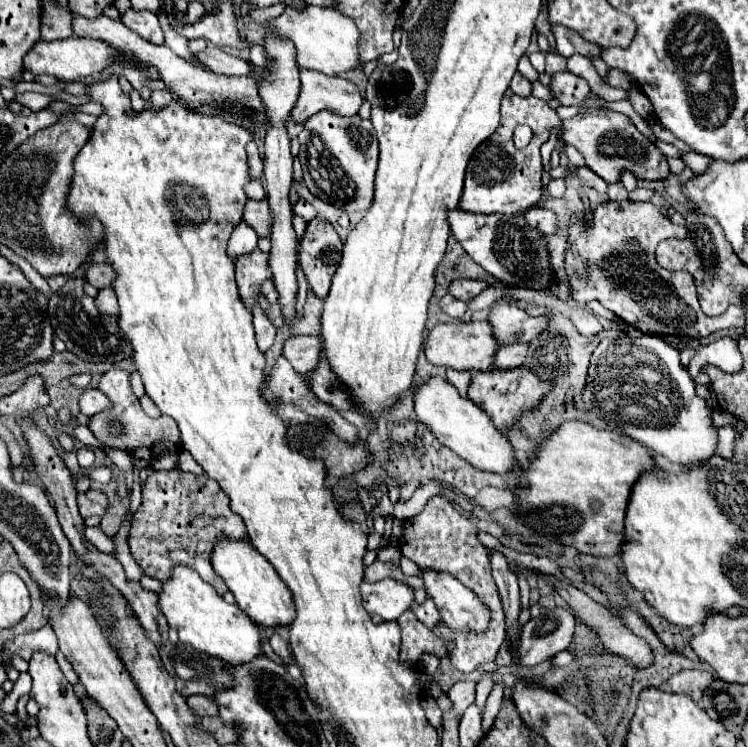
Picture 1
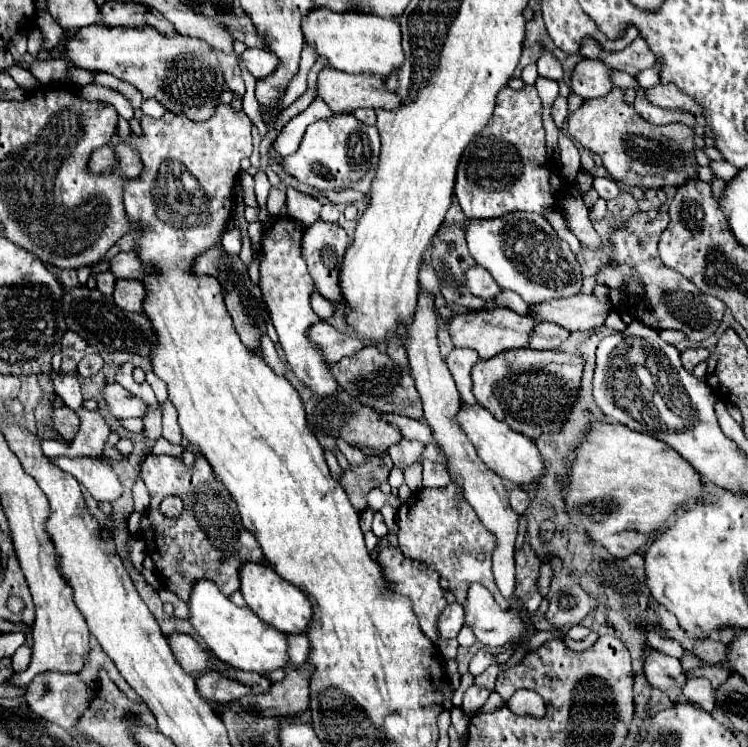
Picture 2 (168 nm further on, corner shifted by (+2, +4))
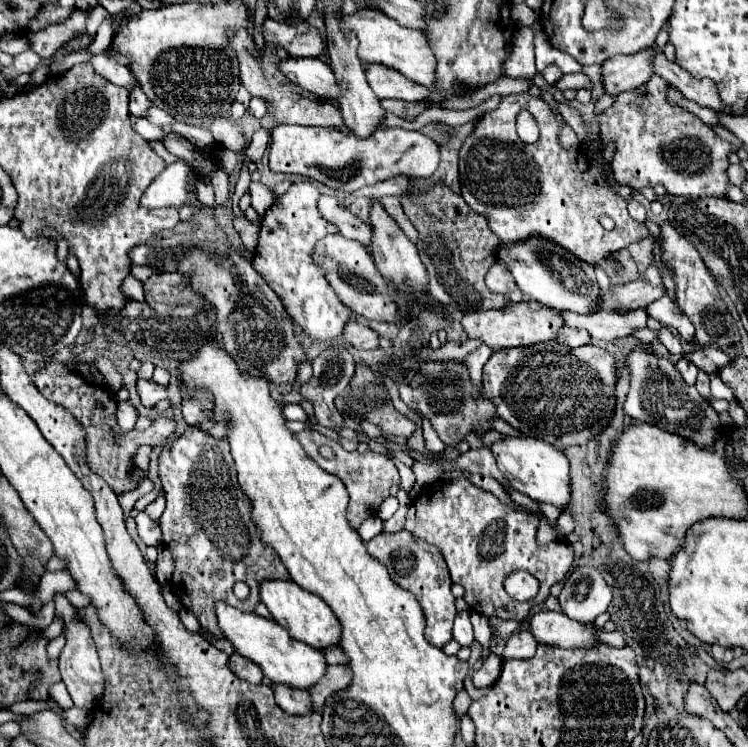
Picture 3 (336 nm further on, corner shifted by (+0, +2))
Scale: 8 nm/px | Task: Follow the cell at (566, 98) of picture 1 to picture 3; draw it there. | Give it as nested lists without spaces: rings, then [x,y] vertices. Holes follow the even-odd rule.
[[[646,48],[632,56],[612,56],[602,62],[602,84],[604,92],[610,96],[618,96],[620,92],[634,90],[642,86],[652,74],[652,52]]]

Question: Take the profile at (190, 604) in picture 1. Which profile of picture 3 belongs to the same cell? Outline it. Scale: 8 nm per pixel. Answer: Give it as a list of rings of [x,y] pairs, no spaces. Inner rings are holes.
[[[216,602],[216,618],[218,626],[222,630],[222,636],[234,646],[234,652],[246,660],[252,660],[258,664],[264,672],[264,676],[274,684],[290,684],[300,690],[308,690],[312,684],[320,680],[320,676],[326,672],[326,662],[322,652],[314,650],[312,646],[306,646],[300,640],[294,640],[280,624],[274,620],[262,618],[254,612],[246,614],[240,612],[234,606],[228,606],[224,602]]]

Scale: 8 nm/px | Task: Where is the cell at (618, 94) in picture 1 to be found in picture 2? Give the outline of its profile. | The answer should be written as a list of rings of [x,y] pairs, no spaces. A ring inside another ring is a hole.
[[[658,84],[647,89],[646,96],[660,108],[682,108],[692,112],[694,116],[704,116],[704,108],[692,96],[682,92],[676,84]]]

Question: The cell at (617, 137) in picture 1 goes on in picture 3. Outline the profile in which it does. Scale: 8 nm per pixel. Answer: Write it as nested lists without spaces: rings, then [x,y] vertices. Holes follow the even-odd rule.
[[[654,74],[638,90],[622,92],[614,104],[596,118],[602,144],[610,140],[616,144],[612,156],[614,180],[634,190],[662,184],[672,196],[726,198],[730,144],[720,140],[694,114],[670,106],[666,102],[666,88],[668,82]]]

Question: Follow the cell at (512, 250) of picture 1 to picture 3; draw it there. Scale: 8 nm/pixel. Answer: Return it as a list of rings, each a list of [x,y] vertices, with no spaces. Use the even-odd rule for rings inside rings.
[[[534,234],[526,240],[512,244],[500,242],[496,248],[496,262],[508,268],[508,272],[512,274],[516,286],[522,290],[526,300],[536,300],[548,308],[570,310],[578,314],[596,312],[600,286],[596,282],[594,268],[584,260],[576,258],[566,248],[554,244],[552,240]]]

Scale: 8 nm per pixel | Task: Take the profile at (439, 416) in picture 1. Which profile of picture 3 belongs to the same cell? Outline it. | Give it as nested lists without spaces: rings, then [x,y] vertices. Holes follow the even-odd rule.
[[[504,436],[490,444],[490,452],[496,458],[496,464],[510,486],[536,502],[548,502],[558,508],[564,508],[570,500],[570,482],[568,482],[568,460],[554,446],[546,444],[540,438],[530,436]]]

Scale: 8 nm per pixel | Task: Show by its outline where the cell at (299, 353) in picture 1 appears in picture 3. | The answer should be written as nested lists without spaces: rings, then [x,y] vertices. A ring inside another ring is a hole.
[[[350,320],[348,324],[344,324],[342,338],[344,338],[344,344],[354,350],[378,348],[378,334],[366,324],[360,324],[356,320]]]

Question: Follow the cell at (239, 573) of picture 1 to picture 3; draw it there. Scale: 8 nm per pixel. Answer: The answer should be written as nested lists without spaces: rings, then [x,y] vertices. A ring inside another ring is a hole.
[[[262,580],[260,582],[260,600],[266,604],[270,610],[274,622],[278,622],[292,638],[310,644],[312,648],[326,648],[326,646],[336,646],[338,636],[340,636],[340,624],[330,606],[314,596],[312,592],[300,588],[292,580]]]

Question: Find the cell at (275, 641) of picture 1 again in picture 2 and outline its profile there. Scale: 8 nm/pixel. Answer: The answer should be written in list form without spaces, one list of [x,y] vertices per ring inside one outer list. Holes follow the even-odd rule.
[[[290,634],[288,636],[288,654],[290,654],[290,660],[294,666],[300,666],[308,660],[308,654],[310,654],[310,642],[308,642],[308,636],[304,634]]]

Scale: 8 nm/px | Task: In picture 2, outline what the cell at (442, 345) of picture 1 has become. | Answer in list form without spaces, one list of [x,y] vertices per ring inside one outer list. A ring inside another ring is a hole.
[[[496,306],[492,310],[466,310],[452,318],[450,322],[450,336],[454,346],[472,348],[480,354],[480,358],[492,358],[504,350],[522,348],[528,344],[530,332],[534,330],[536,320],[532,316],[520,316],[510,308]]]

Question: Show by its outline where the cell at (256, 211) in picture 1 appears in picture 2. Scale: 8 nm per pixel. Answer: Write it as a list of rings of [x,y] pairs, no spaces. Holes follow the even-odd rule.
[[[288,186],[286,206],[288,206],[288,216],[292,216],[308,226],[314,224],[316,220],[320,220],[322,202],[310,194],[304,194],[304,192],[292,188],[292,186]]]

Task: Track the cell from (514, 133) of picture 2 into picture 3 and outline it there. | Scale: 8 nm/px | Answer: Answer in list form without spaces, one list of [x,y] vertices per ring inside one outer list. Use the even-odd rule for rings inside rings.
[[[510,94],[502,96],[498,108],[484,112],[482,120],[474,128],[474,132],[466,138],[466,142],[460,148],[460,182],[462,182],[462,198],[466,204],[482,214],[488,220],[490,230],[502,240],[522,240],[522,236],[532,236],[534,232],[548,236],[548,240],[554,240],[562,248],[574,252],[580,260],[588,264],[600,264],[606,274],[612,274],[614,270],[620,270],[612,264],[610,254],[616,254],[618,250],[626,248],[628,244],[644,238],[648,234],[648,228],[642,222],[636,222],[630,218],[626,210],[626,202],[618,198],[608,188],[608,178],[602,172],[600,164],[590,162],[586,156],[582,158],[580,150],[564,150],[558,144],[558,132],[560,132],[560,120],[550,112],[550,108],[538,98],[530,94]],[[520,110],[528,110],[540,128],[540,138],[534,144],[524,144],[518,138],[516,132],[516,116]],[[608,214],[616,226],[610,232],[604,232],[600,224],[600,216]]]

